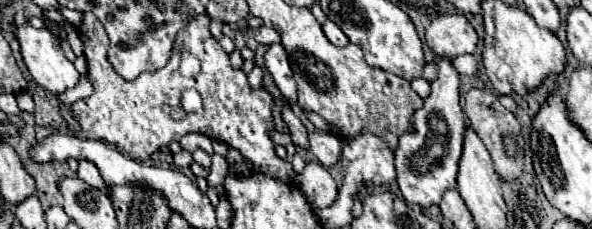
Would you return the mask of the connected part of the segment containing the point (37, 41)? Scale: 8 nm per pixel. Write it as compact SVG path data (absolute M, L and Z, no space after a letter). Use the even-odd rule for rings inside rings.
M23 24L17 28L17 38L23 60L41 88L61 94L77 86L79 72L73 62L63 56L59 40L49 30L37 30L31 24Z

